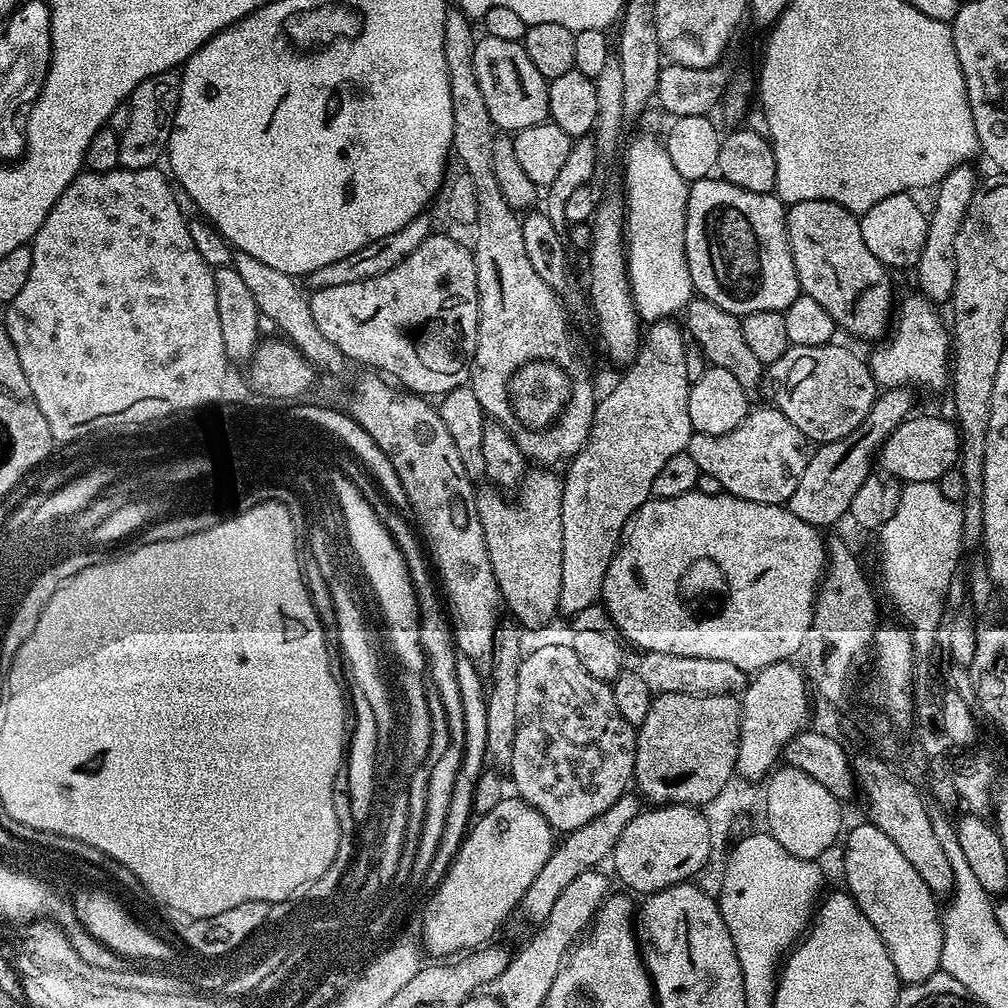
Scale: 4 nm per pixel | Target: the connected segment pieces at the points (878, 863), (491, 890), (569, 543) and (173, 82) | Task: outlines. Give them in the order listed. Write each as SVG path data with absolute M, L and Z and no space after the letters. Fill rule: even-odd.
M861 822L848 828L847 834L848 841L844 844L846 890L862 914L870 918L870 926L878 930L901 985L926 982L926 978L941 971L943 922L941 909L936 909L937 896L922 882L918 870L910 866L902 850L898 850L878 826Z
M505 798L494 806L494 810L483 813L480 821L473 823L467 830L467 836L461 842L460 849L449 866L445 878L431 893L434 903L428 911L428 938L424 947L433 957L448 958L453 954L464 954L487 945L488 940L504 924L504 919L520 907L520 899L530 890L530 882L538 878L542 866L550 858L554 847L554 829L538 814L534 806L519 798Z
M675 319L657 320L647 325L642 336L640 352L632 359L630 367L625 371L629 372L605 396L603 393L597 399L590 434L582 446L582 450L578 450L578 454L567 461L566 469L568 468L568 473L563 473L562 476L564 493L562 494L562 594L560 595L560 612L563 615L566 614L565 617L571 618L578 614L580 610L584 610L586 606L597 603L601 599L606 570L610 566L616 547L620 544L620 535L624 529L624 523L652 496L654 474L658 474L658 470L662 470L662 466L666 466L666 462L670 462L670 458L674 458L674 454L688 450L688 443L694 433L690 422L690 375L688 376L688 352L684 349L684 340L686 344L685 329Z
M173 70L146 78L126 101L128 121L119 133L118 158L121 168L142 170L157 167L165 159L168 139L172 133L174 114L180 97L180 72Z

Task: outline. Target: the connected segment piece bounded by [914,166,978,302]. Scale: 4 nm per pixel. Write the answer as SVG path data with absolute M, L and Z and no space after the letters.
M961 166L950 170L946 178L942 178L936 192L936 205L928 216L926 230L926 246L922 246L922 254L914 265L916 280L920 283L919 291L927 300L933 302L951 301L954 282L956 281L956 259L954 258L954 242L958 238L958 230L962 226L962 218L966 218L966 210L970 206L970 198L976 193L978 175L972 166Z

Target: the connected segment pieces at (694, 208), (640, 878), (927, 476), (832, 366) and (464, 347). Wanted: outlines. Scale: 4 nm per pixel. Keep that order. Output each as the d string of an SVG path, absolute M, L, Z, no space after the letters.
M719 178L691 181L684 227L693 289L738 317L758 310L783 312L802 295L788 241L786 205L772 192L742 190Z
M688 804L657 805L643 809L618 838L610 864L627 891L652 895L693 879L712 854L712 828L699 807Z
M909 415L908 419L898 425L886 438L886 442L880 447L878 453L878 464L880 464L885 473L889 476L896 477L897 480L904 484L916 482L938 482L946 470L957 467L960 459L960 429L956 427L951 419L943 420L940 416L916 416Z
M839 342L822 346L791 345L778 362L767 365L766 384L772 387L775 407L802 430L809 442L817 445L846 438L870 414L878 395L867 359L855 356Z
M439 234L428 236L422 242L422 246L418 246L418 250L414 250L414 254L402 258L402 262L398 262L398 266L386 270L386 274L378 274L374 278L366 278L362 282L349 282L347 286L326 286L315 289L308 296L308 302L315 325L341 351L341 354L349 361L357 360L358 363L365 364L368 367L365 369L375 370L377 373L391 378L401 389L415 392L416 395L425 398L439 398L445 396L450 390L465 387L469 383L474 354L476 353L476 343L478 342L478 322L480 321L478 278L476 277L476 263L471 251L467 247L463 248L454 237L439 236Z

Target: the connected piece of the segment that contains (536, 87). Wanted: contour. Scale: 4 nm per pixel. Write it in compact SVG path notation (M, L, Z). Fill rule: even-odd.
M481 35L474 46L474 75L478 77L478 86L482 90L482 99L486 101L486 110L490 110L490 118L501 133L515 134L548 120L548 81L542 74L538 74L521 41Z

